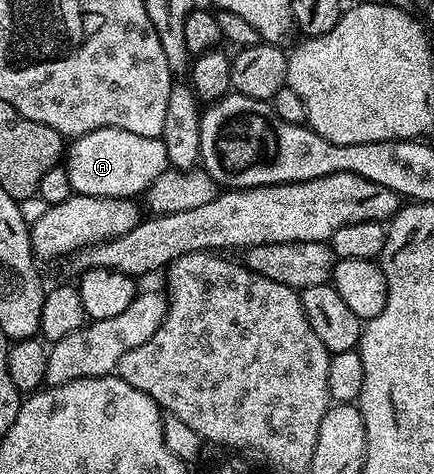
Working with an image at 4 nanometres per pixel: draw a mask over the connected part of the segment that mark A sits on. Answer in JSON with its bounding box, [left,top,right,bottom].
[65,128,169,199]

